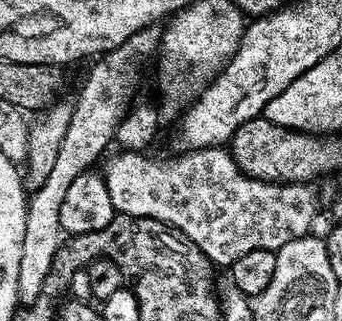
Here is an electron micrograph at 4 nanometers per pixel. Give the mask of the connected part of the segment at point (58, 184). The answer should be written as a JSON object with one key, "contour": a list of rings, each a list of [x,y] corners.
{"contour":[[[157,24],[144,27],[136,31],[136,35],[128,38],[123,45],[116,47],[110,53],[103,53],[93,62],[94,66],[90,69],[90,74],[86,77],[86,83],[78,95],[78,101],[73,102],[74,111],[72,119],[68,125],[68,131],[64,135],[64,143],[60,143],[60,155],[56,155],[56,164],[52,167],[52,175],[42,184],[41,188],[33,190],[26,208],[26,226],[24,227],[24,243],[22,244],[22,254],[20,255],[20,279],[18,280],[18,296],[23,302],[29,303],[37,301],[38,296],[42,293],[44,283],[50,274],[50,268],[54,262],[54,256],[58,246],[64,240],[64,234],[60,227],[60,203],[64,203],[64,195],[68,187],[72,187],[72,179],[76,175],[87,172],[90,165],[106,148],[109,147],[110,141],[115,140],[118,125],[126,116],[131,108],[132,100],[130,96],[134,93],[134,88],[138,85],[138,64],[146,61],[150,56],[159,52],[162,44],[162,29]]]}

